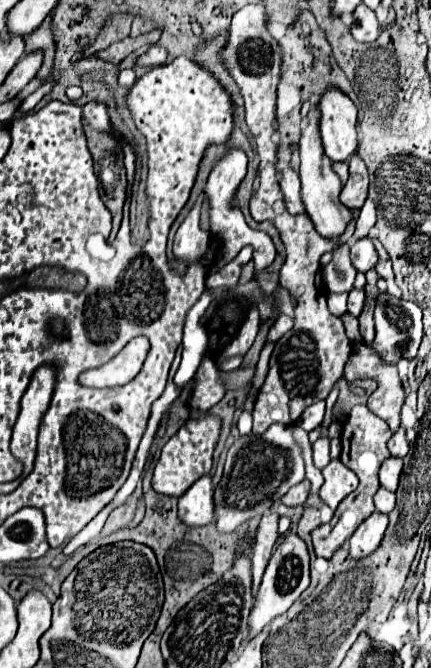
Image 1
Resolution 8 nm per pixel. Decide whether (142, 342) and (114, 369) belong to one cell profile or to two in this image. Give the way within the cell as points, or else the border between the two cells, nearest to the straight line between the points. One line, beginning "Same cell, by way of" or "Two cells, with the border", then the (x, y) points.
Same cell, by way of (130, 359)

